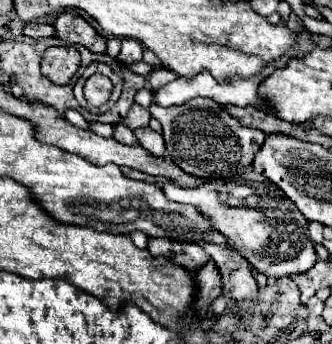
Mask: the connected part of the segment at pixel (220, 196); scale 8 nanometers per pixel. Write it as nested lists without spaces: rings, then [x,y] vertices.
[[[246,169],[236,179],[216,179],[206,181],[198,187],[184,189],[176,183],[162,185],[164,195],[178,203],[196,205],[204,215],[214,219],[214,229],[224,233],[232,247],[250,261],[266,277],[288,277],[294,273],[308,271],[316,261],[314,243],[308,237],[308,219],[280,195],[280,189],[266,181],[266,177],[256,175],[252,169]]]

